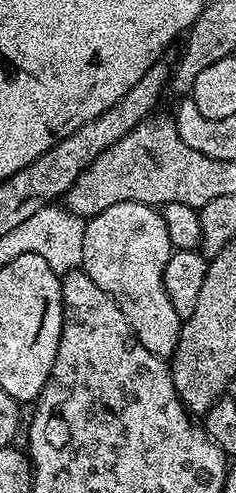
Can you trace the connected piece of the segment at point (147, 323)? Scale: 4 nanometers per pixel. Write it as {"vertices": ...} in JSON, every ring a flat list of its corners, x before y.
{"vertices":[[117,202,85,223,82,271,125,314,135,337,155,356,169,358,181,338,184,317,177,314,163,281,173,249,162,211,150,204]]}

